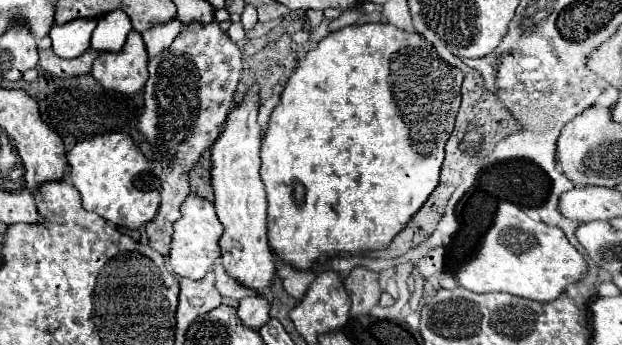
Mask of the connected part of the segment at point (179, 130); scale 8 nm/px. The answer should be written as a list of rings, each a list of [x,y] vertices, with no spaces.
[[[216,21],[186,25],[168,49],[148,61],[148,83],[144,87],[144,115],[138,129],[152,143],[162,177],[162,201],[156,217],[146,225],[148,243],[160,255],[168,255],[172,225],[180,219],[180,205],[190,193],[188,171],[200,155],[214,145],[228,111],[234,105],[234,91],[240,79],[242,51],[234,45]]]

